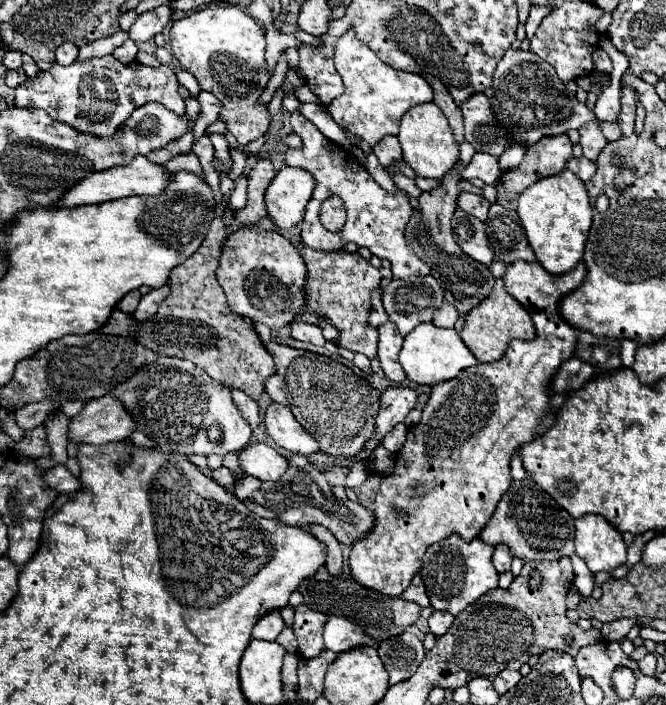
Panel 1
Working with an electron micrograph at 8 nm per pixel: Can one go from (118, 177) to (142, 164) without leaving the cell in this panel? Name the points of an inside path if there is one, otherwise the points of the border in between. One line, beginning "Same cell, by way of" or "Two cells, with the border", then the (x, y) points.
Same cell, by way of (133, 177)

